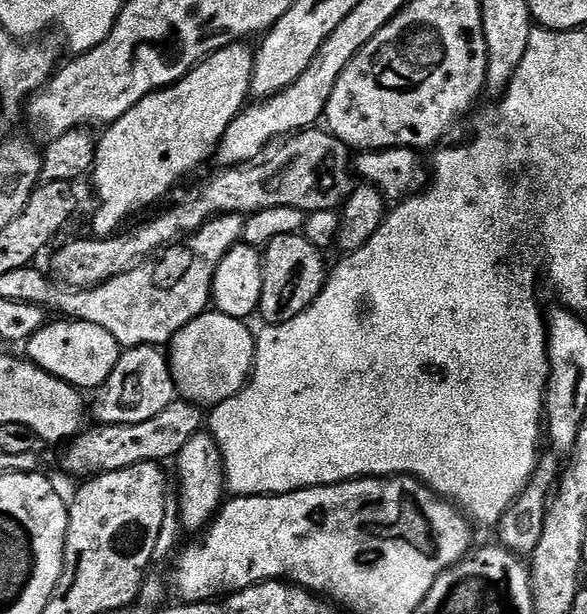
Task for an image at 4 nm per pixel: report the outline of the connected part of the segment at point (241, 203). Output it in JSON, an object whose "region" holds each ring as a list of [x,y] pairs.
{"region":[[[326,128],[297,131],[267,146],[257,161],[215,171],[207,182],[200,183],[183,202],[156,215],[139,230],[127,229],[109,238],[74,238],[64,243],[51,256],[49,273],[71,290],[87,290],[128,272],[167,246],[190,237],[217,214],[249,216],[257,210],[281,206],[304,210],[307,215],[338,210],[350,199],[350,193],[356,185],[351,147],[345,146]]]}

